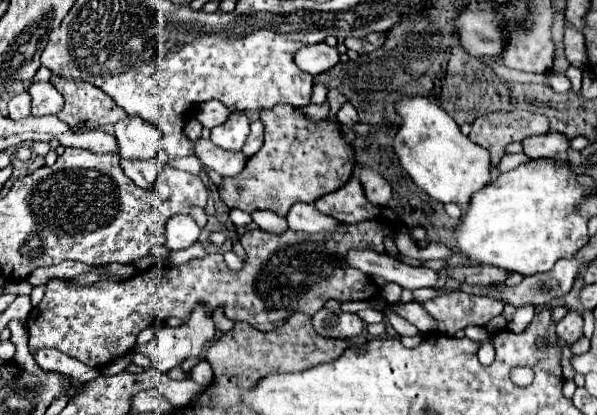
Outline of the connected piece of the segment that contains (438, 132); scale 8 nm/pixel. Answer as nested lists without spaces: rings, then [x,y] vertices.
[[[425,97],[401,99],[397,103],[397,113],[403,123],[395,135],[393,149],[401,161],[401,167],[431,199],[455,203],[467,211],[471,195],[491,181],[489,151],[465,137],[459,125],[441,107]]]

